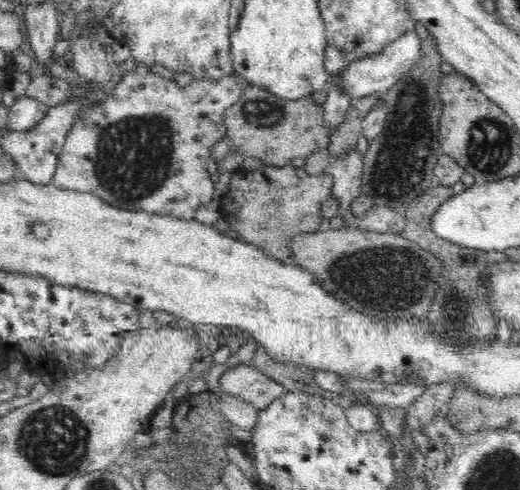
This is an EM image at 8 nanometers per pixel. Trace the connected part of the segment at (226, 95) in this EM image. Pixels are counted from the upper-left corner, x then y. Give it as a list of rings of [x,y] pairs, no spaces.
[[[139,62],[102,102],[84,109],[73,122],[64,139],[52,183],[63,190],[91,193],[123,210],[193,220],[199,205],[213,199],[216,185],[207,172],[207,162],[215,143],[228,139],[223,115],[249,86],[245,78],[231,73],[221,79],[193,80],[181,88],[171,79],[153,74],[147,64]]]

